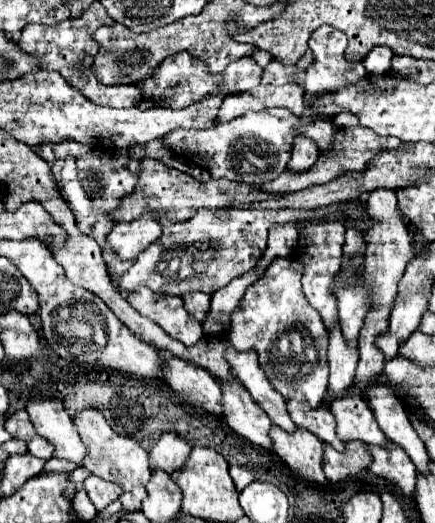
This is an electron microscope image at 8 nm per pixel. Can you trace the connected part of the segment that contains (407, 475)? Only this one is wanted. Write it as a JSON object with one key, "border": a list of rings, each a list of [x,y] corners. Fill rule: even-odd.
{"border":[[[391,445],[391,449],[379,449],[379,447],[367,447],[367,449],[371,449],[373,455],[369,471],[395,483],[405,497],[415,499],[417,471],[407,453],[403,453],[403,449],[399,449],[397,445]]]}

